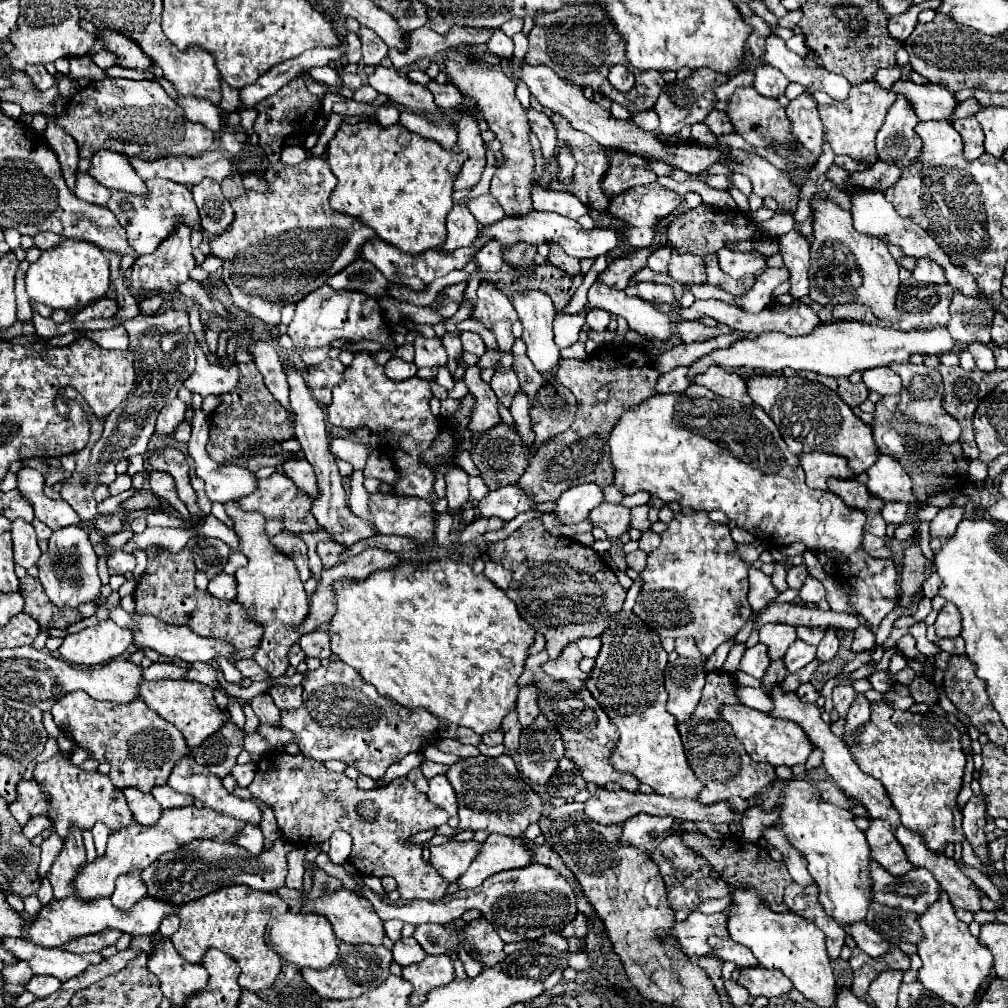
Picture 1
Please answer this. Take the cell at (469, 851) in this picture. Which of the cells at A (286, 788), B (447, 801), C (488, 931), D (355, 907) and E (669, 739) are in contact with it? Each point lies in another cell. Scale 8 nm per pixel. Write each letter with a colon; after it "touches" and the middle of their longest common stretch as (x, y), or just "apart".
A: touches (439, 873)
B: apart
C: apart
D: apart
E: apart

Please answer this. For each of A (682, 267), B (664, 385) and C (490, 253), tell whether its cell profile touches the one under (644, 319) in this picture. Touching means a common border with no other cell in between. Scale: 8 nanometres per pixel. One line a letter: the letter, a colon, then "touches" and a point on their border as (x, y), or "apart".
A: apart
B: apart
C: apart

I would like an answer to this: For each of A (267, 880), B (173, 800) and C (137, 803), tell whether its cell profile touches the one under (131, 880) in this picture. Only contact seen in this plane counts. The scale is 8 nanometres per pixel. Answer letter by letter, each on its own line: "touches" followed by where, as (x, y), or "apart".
A: touches (144, 882)
B: apart
C: apart

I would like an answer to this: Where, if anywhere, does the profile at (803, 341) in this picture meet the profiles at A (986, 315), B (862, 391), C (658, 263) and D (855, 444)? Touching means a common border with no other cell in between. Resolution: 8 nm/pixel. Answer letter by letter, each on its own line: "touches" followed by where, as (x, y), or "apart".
A: touches (951, 336)
B: touches (834, 376)
C: apart
D: touches (768, 375)

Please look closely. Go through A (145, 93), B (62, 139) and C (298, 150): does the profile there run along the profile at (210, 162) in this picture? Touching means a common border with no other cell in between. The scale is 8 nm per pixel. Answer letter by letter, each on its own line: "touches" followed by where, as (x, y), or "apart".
A: touches (170, 156)
B: apart
C: apart

